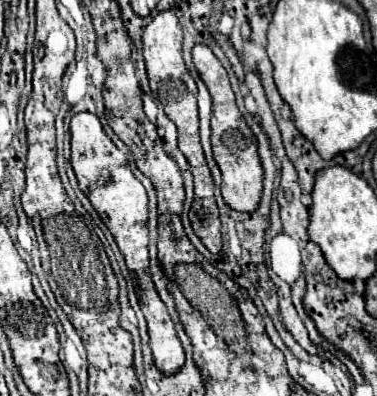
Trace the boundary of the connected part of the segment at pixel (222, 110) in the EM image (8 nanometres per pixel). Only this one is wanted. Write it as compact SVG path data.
M203 43L195 45L193 51L193 65L199 71L203 83L207 85L211 99L213 99L213 115L211 115L211 147L213 157L221 169L221 195L225 203L235 211L253 211L259 205L261 189L263 189L263 169L257 155L257 139L253 137L251 129L247 127L241 111L235 105L235 95L229 85L227 71L211 53L211 49Z

